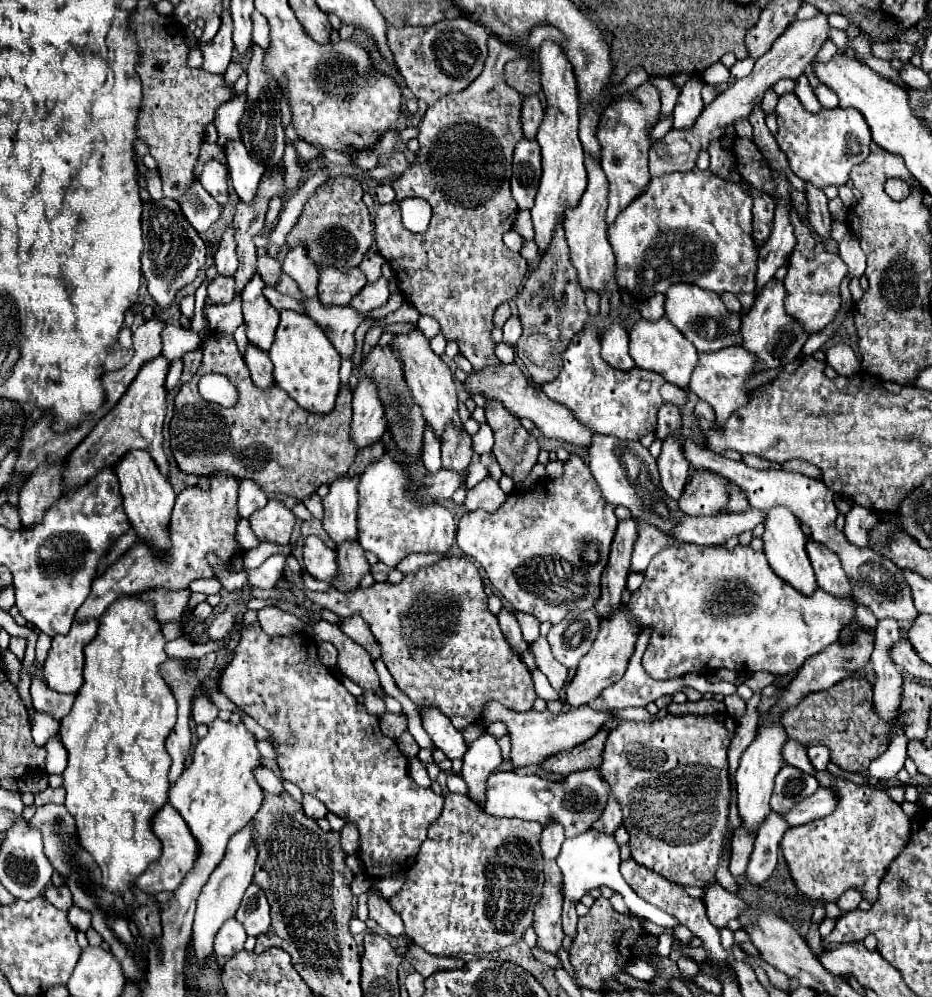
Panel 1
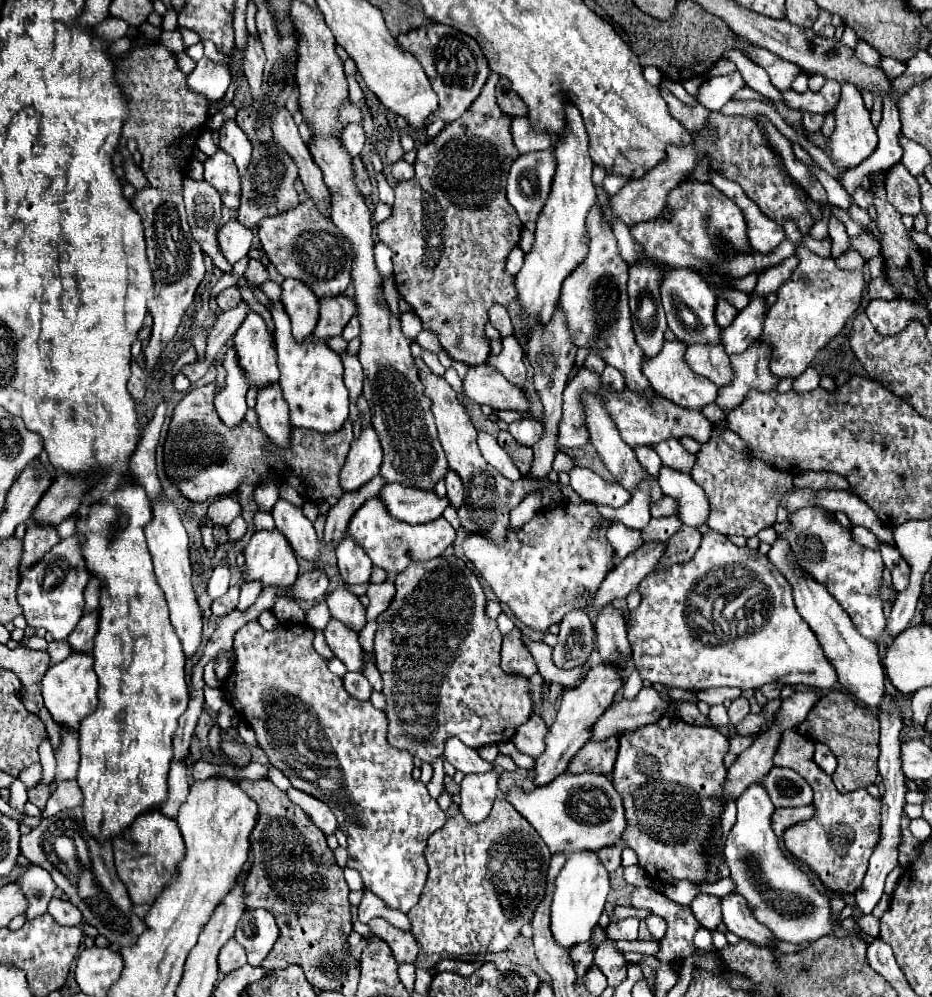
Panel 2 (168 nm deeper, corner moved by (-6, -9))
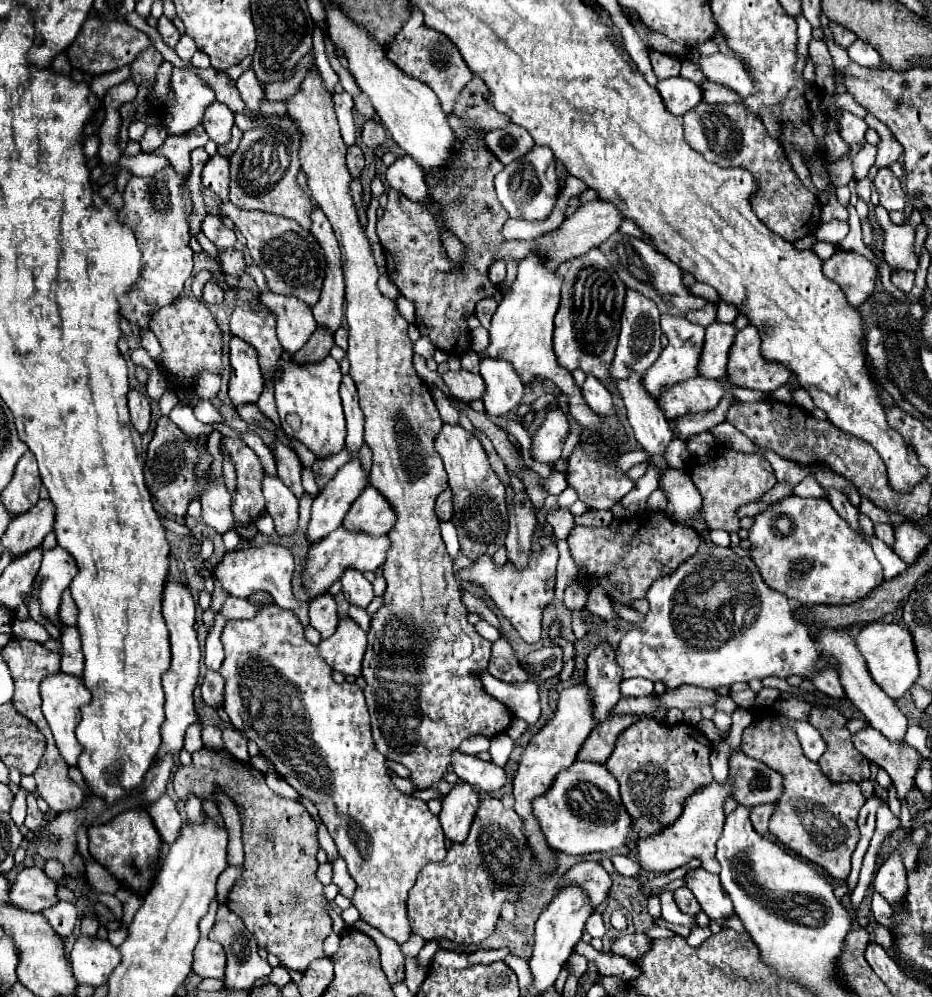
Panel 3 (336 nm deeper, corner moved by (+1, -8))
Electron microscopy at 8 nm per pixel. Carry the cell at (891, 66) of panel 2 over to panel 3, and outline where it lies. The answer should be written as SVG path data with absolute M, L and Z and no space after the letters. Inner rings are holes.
M854 41L850 47L848 47L848 57L852 59L852 61L856 61L856 63L860 63L860 65L864 65L864 67L882 67L884 63L882 63L882 57L878 55L878 51L872 47L872 45L868 45L868 43L864 43L864 41Z

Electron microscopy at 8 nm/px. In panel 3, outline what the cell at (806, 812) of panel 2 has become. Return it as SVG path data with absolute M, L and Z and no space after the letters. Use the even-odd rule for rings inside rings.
M758 805L752 809L752 827L764 835L768 831L768 821L774 813L774 805Z

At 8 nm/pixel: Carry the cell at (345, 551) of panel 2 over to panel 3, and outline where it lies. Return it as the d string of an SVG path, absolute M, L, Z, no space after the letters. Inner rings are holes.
M352 567L342 573L340 583L342 583L342 593L344 593L344 597L348 599L348 603L366 607L366 605L374 599L372 583L366 581L364 575L362 575L360 571L352 569Z

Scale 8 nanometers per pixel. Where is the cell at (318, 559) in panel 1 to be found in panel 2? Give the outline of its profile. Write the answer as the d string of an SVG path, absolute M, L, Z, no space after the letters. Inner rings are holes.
M279 498L275 508L271 510L277 528L285 534L285 538L289 540L291 548L301 556L307 558L309 562L317 564L319 562L319 550L321 544L317 540L315 528L311 524L311 520L303 514L303 508L293 506L289 500Z

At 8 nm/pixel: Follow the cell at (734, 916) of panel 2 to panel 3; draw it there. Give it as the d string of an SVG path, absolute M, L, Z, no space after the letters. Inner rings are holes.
M698 867L698 869L690 869L686 873L686 881L688 881L686 887L694 893L702 911L712 921L722 923L722 921L730 919L732 915L736 915L734 905L732 905L730 897L724 893L718 875L712 875L706 869Z

